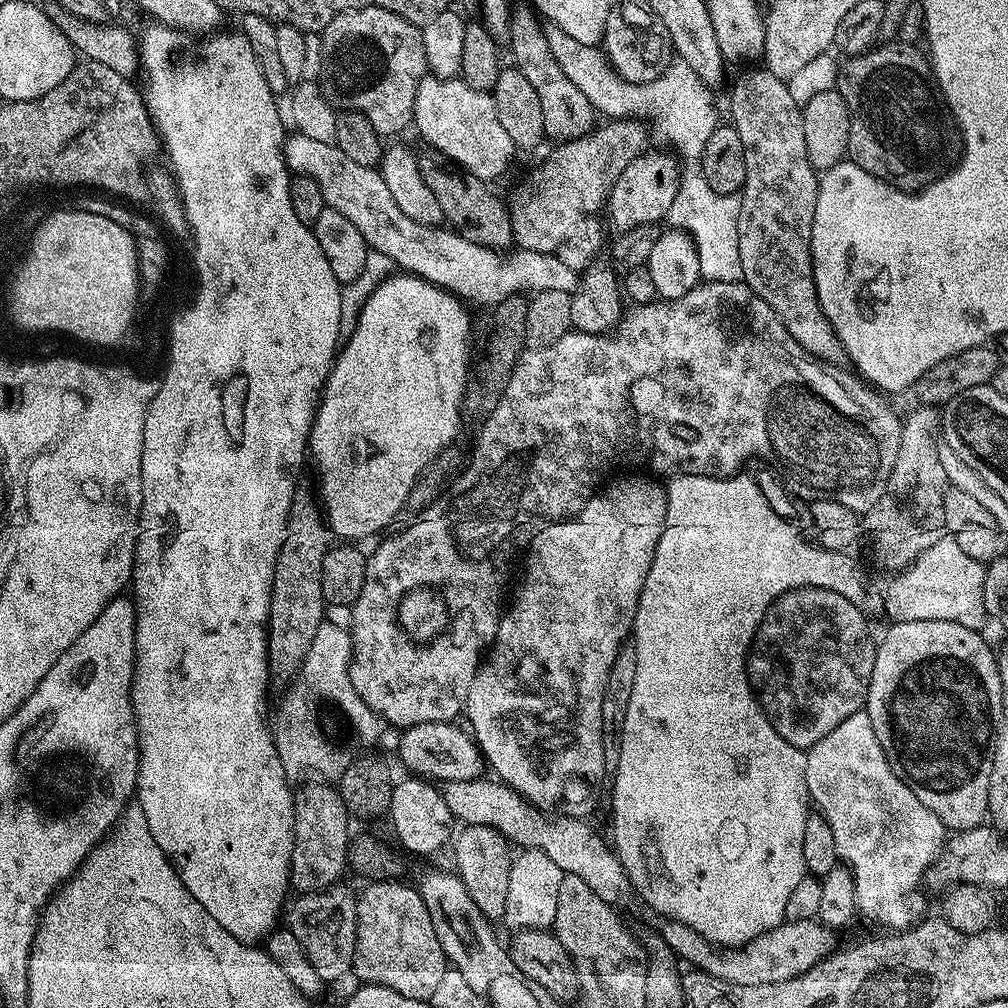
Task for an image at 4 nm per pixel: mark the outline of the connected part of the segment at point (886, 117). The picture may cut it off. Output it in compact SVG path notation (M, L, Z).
M884 42L879 45L881 48L873 47L867 52L852 54L847 57L845 64L839 65L839 72L836 76L836 91L842 94L842 98L848 107L850 114L850 138L848 139L847 155L850 157L851 163L856 164L862 170L866 170L870 174L874 174L879 180L887 180L889 182L900 182L904 176L903 187L908 190L919 190L925 188L927 184L932 183L937 176L945 171L944 156L955 157L958 152L958 136L954 131L954 120L950 115L947 104L944 103L944 97L940 95L939 88L934 86L932 65L929 57L923 51L919 52L916 44L906 44L903 42Z

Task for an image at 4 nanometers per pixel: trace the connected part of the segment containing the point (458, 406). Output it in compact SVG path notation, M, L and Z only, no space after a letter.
M411 274L389 275L381 280L375 290L369 295L355 327L352 328L349 340L343 341L338 352L338 359L333 363L327 380L324 381L319 401L316 405L316 414L312 421L310 437L310 452L316 455L316 472L320 475L319 499L322 501L323 511L326 513L326 524L333 537L341 541L364 540L375 534L379 528L384 528L393 519L399 517L400 508L414 487L415 482L429 467L428 464L456 436L456 427L462 417L462 401L464 390L470 379L470 336L468 340L468 312L465 305L453 293L437 287L420 276Z

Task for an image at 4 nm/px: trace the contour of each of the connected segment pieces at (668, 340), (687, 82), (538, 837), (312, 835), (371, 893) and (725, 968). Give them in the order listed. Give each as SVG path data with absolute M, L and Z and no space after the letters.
M704 280L703 282L696 283L688 293L683 294L677 300L657 299L653 303L648 304L635 304L633 303L628 312L623 313L622 319L618 325L617 334L599 334L596 335L590 332L582 332L579 330L569 330L563 336L559 336L553 344L545 344L543 346L533 347L531 350L525 351L520 359L516 361L516 365L512 368L512 373L509 374L508 380L502 385L502 391L499 393L500 401L492 408L492 413L484 420L484 425L480 428L480 433L476 436L476 445L472 448L472 461L464 468L464 473L461 471L457 475L456 480L435 501L425 506L418 515L418 518L413 519L411 523L404 526L397 536L392 536L389 540L384 540L376 549L373 550L372 556L367 557L364 566L364 585L360 593L356 595L355 600L350 605L352 611L352 632L350 628L350 667L348 669L348 677L354 686L354 690L358 694L358 698L362 698L362 702L366 702L366 706L370 706L370 710L374 710L374 714L379 716L385 725L393 724L396 730L403 730L410 726L418 726L424 722L442 722L447 724L457 719L456 715L461 715L462 709L468 702L468 691L470 690L470 682L477 668L480 667L482 657L486 652L486 645L496 636L496 627L500 624L500 617L502 615L502 605L504 600L504 587L508 584L508 571L512 568L512 559L516 556L516 551L523 549L525 545L531 541L533 535L540 531L541 528L557 523L561 520L569 519L578 515L582 510L582 506L586 506L586 502L597 491L600 479L611 470L612 467L620 468L623 464L640 464L644 463L649 468L649 473L659 474L664 478L671 478L673 476L699 476L705 478L708 476L715 476L723 478L726 476L735 476L741 470L747 460L752 460L757 456L760 462L767 462L769 465L774 466L775 471L779 473L785 481L797 480L800 483L798 492L801 497L807 498L809 501L814 500L833 500L834 503L841 503L842 506L848 507L855 514L863 514L868 512L878 502L878 498L882 498L882 494L888 485L890 474L894 470L894 462L898 458L898 446L900 445L900 430L902 427L901 417L895 416L888 408L876 408L871 412L868 409L868 404L860 396L855 396L838 377L835 376L833 369L825 364L822 360L817 360L816 357L811 356L806 350L802 350L802 346L798 346L798 342L794 342L794 338L790 338L790 334L786 330L786 326L782 326L782 322L778 318L778 314L774 314L774 310L770 310L770 306L766 306L766 302L762 302L762 298L758 298L758 294L754 294L754 290L750 290L747 284L738 280Z
M553 27L547 29L546 35L550 50L553 52L554 58L557 59L558 65L566 72L575 86L580 87L585 92L586 98L597 105L605 104L608 108L621 108L624 111L621 113L628 118L645 118L644 116L649 116L653 120L650 128L654 133L655 139L657 136L662 143L673 144L680 152L698 154L704 149L706 138L710 138L710 134L718 126L716 108L712 105L711 94L708 93L711 92L709 85L701 82L698 74L694 74L694 70L690 70L690 66L686 66L684 60L679 58L673 59L673 64L661 76L653 75L643 82L633 82L622 79L622 77L613 71L606 59L605 53L599 47L583 44L582 42L574 42L574 38L570 38L570 34L566 34L562 30Z
M496 778L484 779L450 780L443 785L444 801L457 821L462 820L465 825L481 824L496 828L513 845L524 844L520 846L525 849L539 848L567 875L582 878L605 898L611 897L612 884L625 883L624 867L619 856L586 821L576 820L580 818L572 814L549 814L537 808L531 800L524 799L509 784Z
M331 783L304 784L295 793L294 799L294 850L292 851L291 887L297 893L311 892L329 882L336 882L349 867L347 851L350 843L348 820L350 813L345 808L339 791Z
M396 878L368 882L365 883L368 885L364 893L356 896L356 949L352 958L352 972L357 976L357 981L386 986L389 992L402 994L406 1000L429 1001L450 965L444 956L442 942L438 942L438 934L434 934L434 922L430 922L426 902L413 885L411 888L400 882Z
M816 918L782 923L777 928L772 928L758 938L754 938L749 944L741 944L738 948L721 947L717 951L720 952L717 956L711 956L703 948L705 945L702 943L702 938L693 928L688 928L676 920L664 920L661 925L658 928L660 937L672 947L673 952L681 961L689 960L692 966L707 972L715 979L742 986L786 982L790 978L801 976L838 948L837 933L828 925L821 924Z

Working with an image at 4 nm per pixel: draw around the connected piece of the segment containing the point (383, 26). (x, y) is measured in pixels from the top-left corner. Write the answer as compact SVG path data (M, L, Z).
M351 8L330 18L318 39L319 79L333 108L362 114L382 138L413 123L418 86L428 72L424 33L417 25L390 10Z

